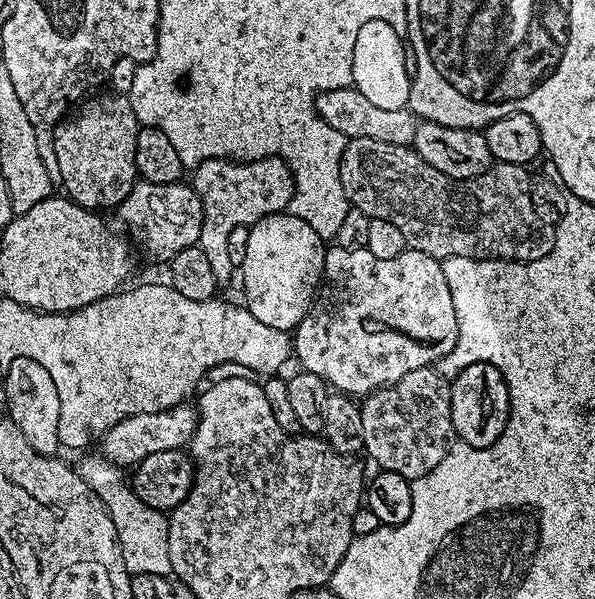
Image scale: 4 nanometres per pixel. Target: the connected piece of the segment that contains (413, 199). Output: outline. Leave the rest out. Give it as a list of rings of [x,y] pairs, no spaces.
[[[353,137],[345,145],[348,146],[345,147],[344,153],[342,149],[338,157],[338,179],[342,183],[345,202],[351,208],[362,211],[367,217],[390,219],[390,223],[394,223],[394,227],[400,228],[402,235],[406,235],[409,249],[422,251],[426,255],[435,257],[439,262],[446,260],[447,257],[461,257],[462,259],[474,259],[475,261],[533,261],[534,259],[542,259],[554,247],[556,235],[553,226],[545,220],[540,210],[536,208],[536,204],[532,202],[534,181],[533,178],[528,178],[529,170],[525,166],[496,163],[493,164],[492,168],[477,177],[454,179],[450,175],[442,175],[442,171],[427,165],[416,154],[415,148],[408,145],[391,145],[390,143],[379,142],[378,139],[366,139],[365,137]]]

